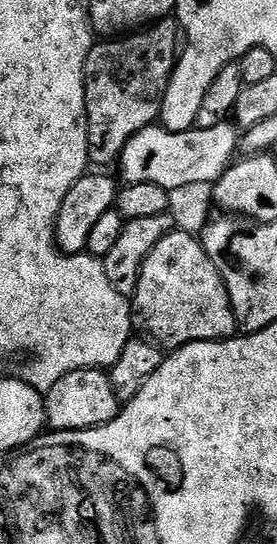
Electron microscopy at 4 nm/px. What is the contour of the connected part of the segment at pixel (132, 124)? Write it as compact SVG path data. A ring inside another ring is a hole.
M168 17L156 22L148 29L136 32L135 34L116 39L102 40L100 43L94 44L93 48L89 50L87 63L85 64L85 114L87 115L87 127L89 128L89 160L94 166L109 167L105 165L109 165L112 162L114 164L120 158L123 147L127 145L130 139L139 131L145 129L146 126L154 124L160 118L163 95L166 94L167 83L170 81L170 75L173 73L173 68L176 65L176 58L179 53L180 37L181 31L178 22L174 18Z

